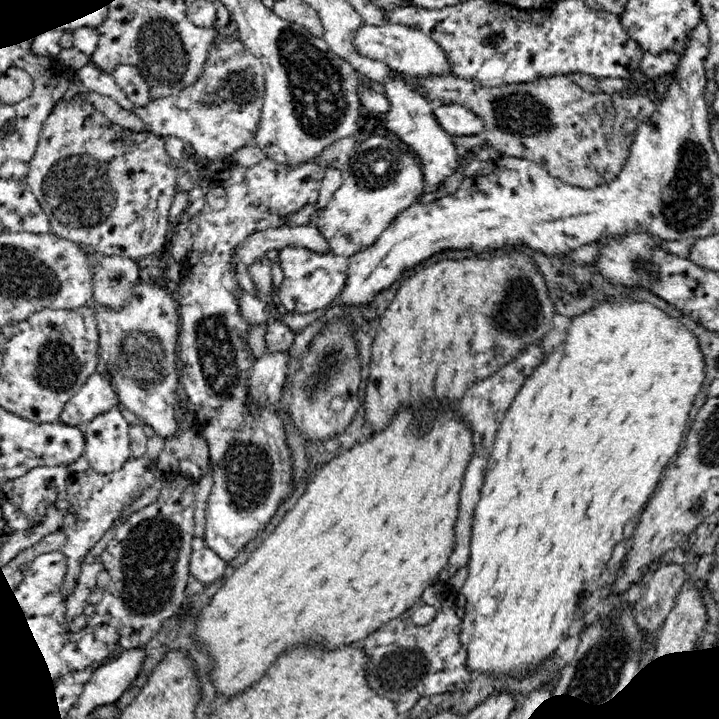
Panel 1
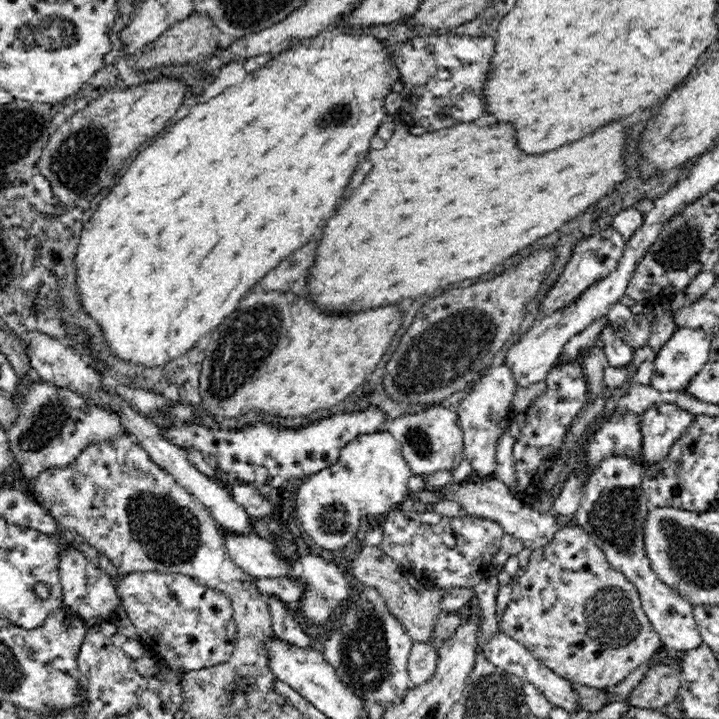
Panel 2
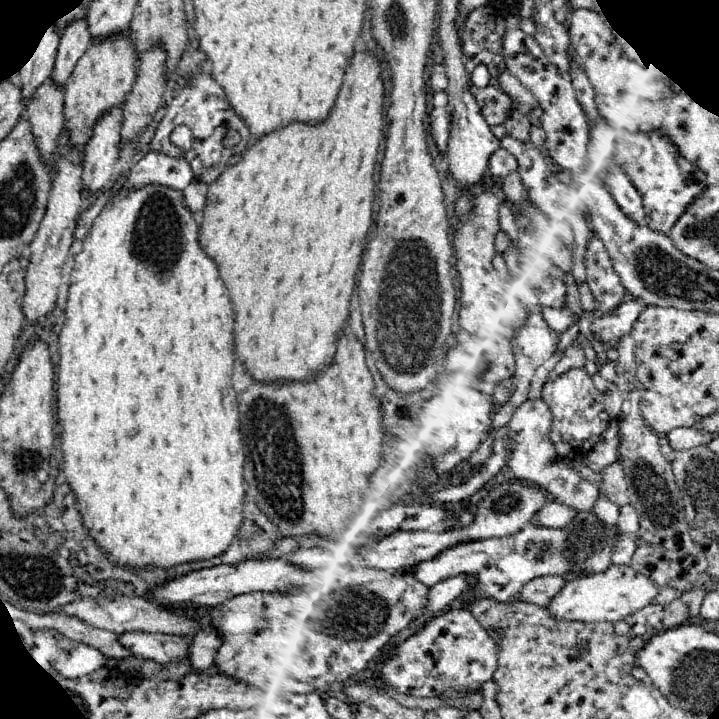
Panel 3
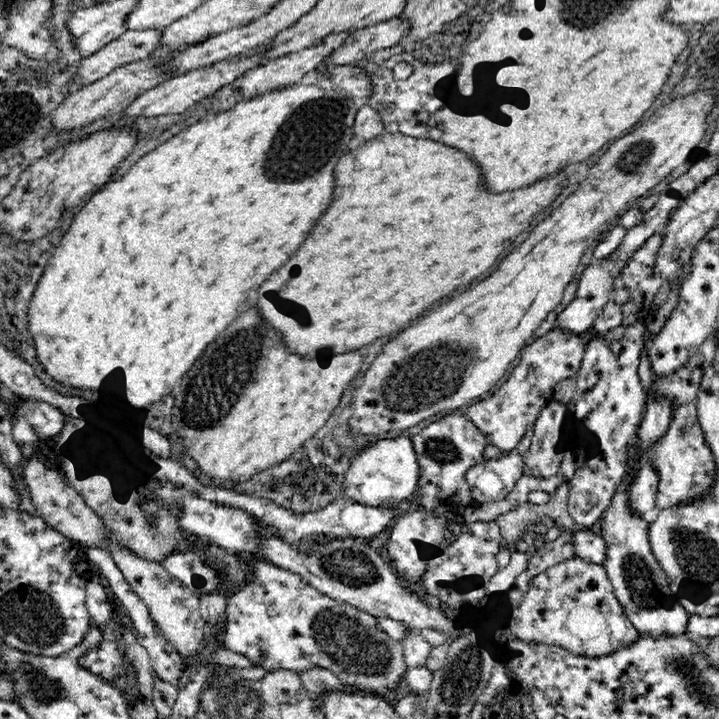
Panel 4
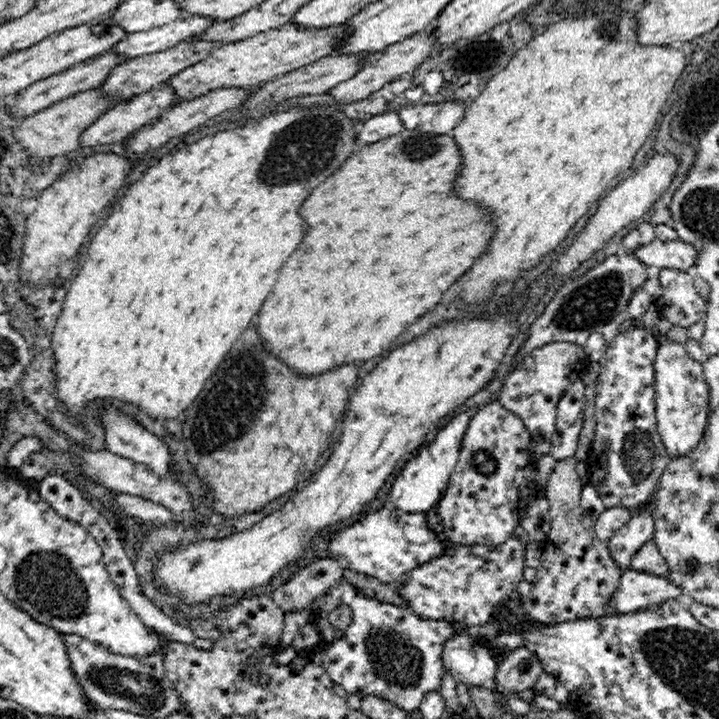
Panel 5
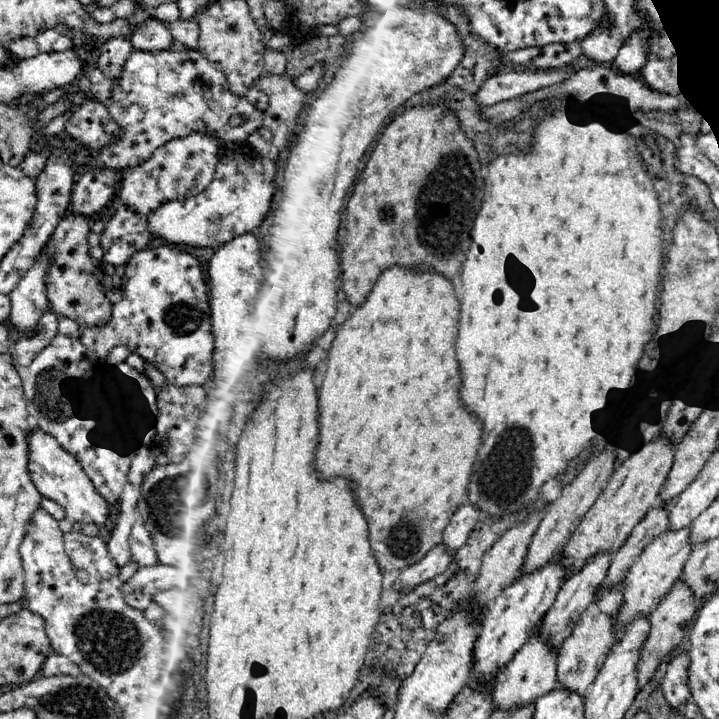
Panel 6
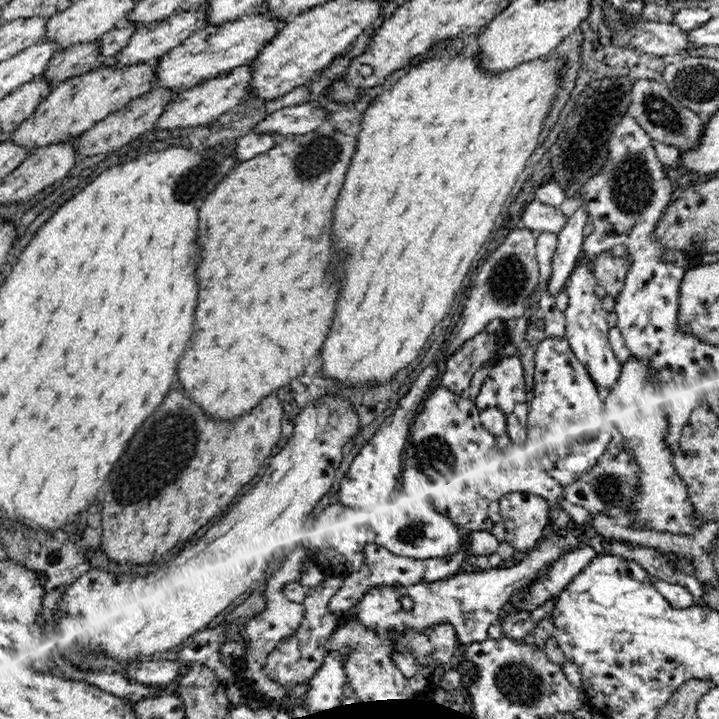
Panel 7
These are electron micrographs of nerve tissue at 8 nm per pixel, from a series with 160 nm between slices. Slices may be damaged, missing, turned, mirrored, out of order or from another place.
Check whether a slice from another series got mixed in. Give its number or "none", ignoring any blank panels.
none

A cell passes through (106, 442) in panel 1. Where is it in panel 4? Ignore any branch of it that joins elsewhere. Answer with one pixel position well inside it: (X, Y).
(703, 291)

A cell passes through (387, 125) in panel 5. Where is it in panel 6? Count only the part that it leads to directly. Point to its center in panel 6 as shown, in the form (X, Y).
(464, 520)

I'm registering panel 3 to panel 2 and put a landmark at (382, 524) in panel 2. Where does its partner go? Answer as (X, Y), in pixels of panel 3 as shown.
(500, 447)

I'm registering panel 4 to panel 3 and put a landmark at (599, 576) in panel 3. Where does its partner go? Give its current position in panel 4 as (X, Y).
(354, 689)

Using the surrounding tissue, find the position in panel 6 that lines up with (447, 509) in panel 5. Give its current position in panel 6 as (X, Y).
(202, 262)

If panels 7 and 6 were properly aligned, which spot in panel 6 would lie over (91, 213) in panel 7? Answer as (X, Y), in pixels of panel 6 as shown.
(600, 373)

